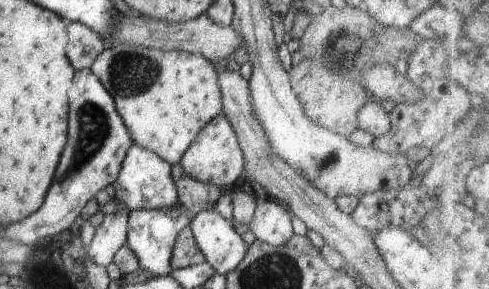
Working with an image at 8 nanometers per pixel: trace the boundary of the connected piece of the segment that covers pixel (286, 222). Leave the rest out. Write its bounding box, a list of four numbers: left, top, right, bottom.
[249,197,295,245]

